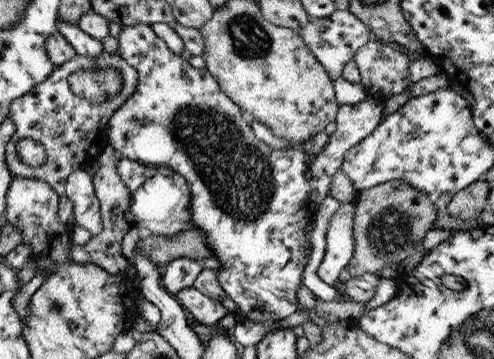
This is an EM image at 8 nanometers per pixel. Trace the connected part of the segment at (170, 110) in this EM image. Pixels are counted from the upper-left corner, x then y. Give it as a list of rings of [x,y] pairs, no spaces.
[[[134,22],[120,26],[117,41],[117,53],[120,54],[120,57],[128,65],[136,70],[137,87],[130,97],[108,119],[107,129],[105,130],[107,145],[113,148],[114,151],[117,151],[121,158],[137,161],[144,166],[166,167],[186,180],[188,189],[190,190],[190,207],[188,207],[188,211],[189,217],[191,217],[191,223],[204,235],[204,242],[212,248],[214,257],[220,262],[220,271],[216,274],[217,282],[227,297],[236,304],[236,309],[231,311],[235,322],[244,322],[247,319],[251,319],[254,323],[271,324],[278,319],[288,317],[288,315],[298,309],[296,290],[302,284],[300,274],[302,274],[302,268],[304,268],[304,264],[308,260],[308,254],[312,252],[310,251],[310,246],[312,246],[310,245],[310,235],[308,232],[306,234],[303,233],[304,227],[310,221],[314,221],[314,215],[318,209],[318,205],[328,195],[331,177],[338,169],[341,169],[343,156],[346,154],[346,151],[356,145],[362,138],[366,137],[366,135],[369,135],[379,125],[384,101],[369,97],[364,102],[356,103],[356,106],[339,105],[334,119],[336,130],[328,137],[326,147],[317,156],[311,156],[306,146],[296,150],[273,151],[256,139],[249,125],[242,119],[240,109],[219,89],[215,78],[205,68],[196,69],[192,67],[188,61],[180,57],[178,52],[171,50],[162,39],[156,37],[150,25],[142,22]]]

